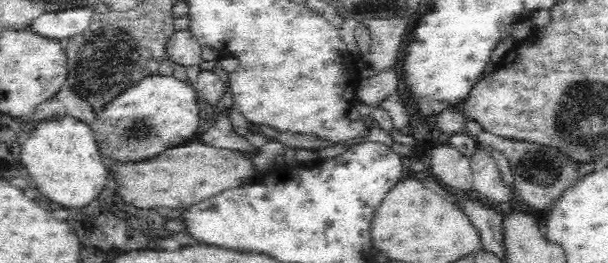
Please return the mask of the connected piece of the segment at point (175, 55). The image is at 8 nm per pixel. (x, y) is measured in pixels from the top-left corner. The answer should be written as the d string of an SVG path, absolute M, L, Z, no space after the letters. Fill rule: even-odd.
M174 31L172 36L163 43L162 49L164 49L164 56L158 61L169 64L172 68L175 65L188 68L188 66L200 65L203 61L200 45L188 31Z

